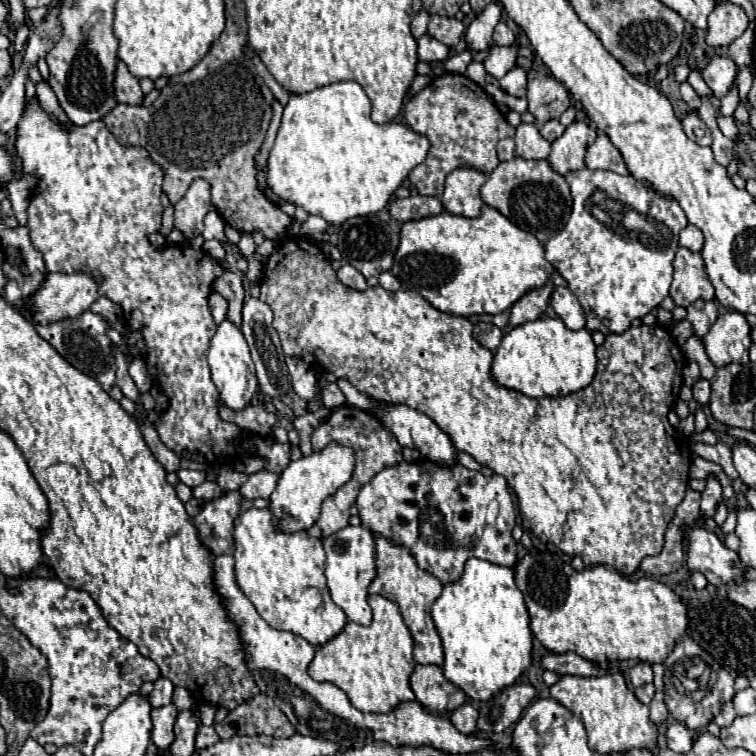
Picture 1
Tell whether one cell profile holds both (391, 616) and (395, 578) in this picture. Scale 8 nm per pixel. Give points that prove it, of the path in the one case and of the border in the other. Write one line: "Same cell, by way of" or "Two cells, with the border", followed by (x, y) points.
Two cells, with the border (368, 594), (382, 595), (399, 606), (403, 621), (413, 636), (414, 647), (412, 654), (415, 663), (418, 664)

